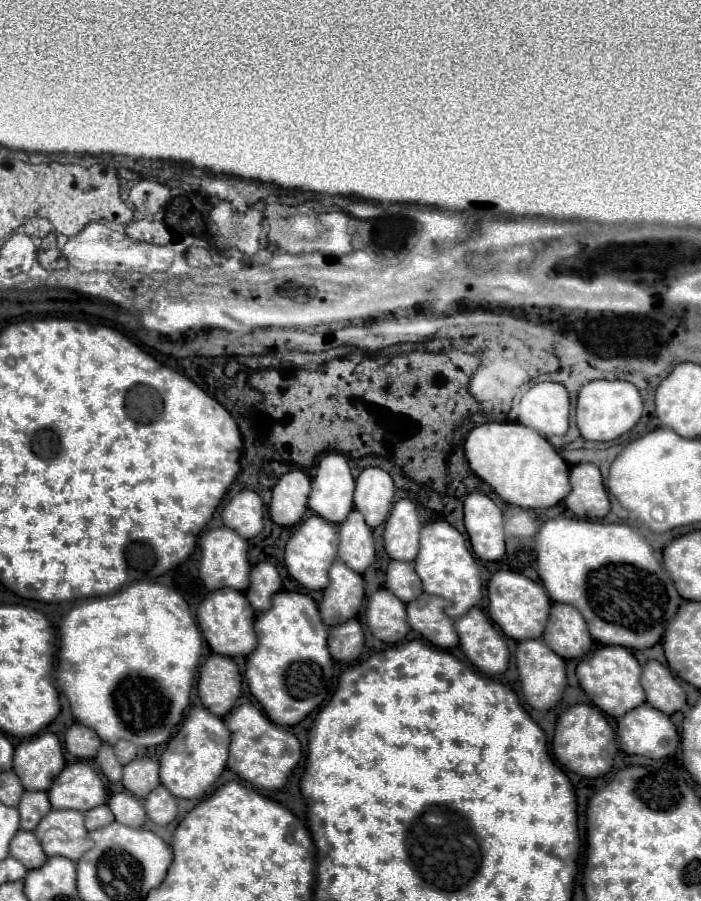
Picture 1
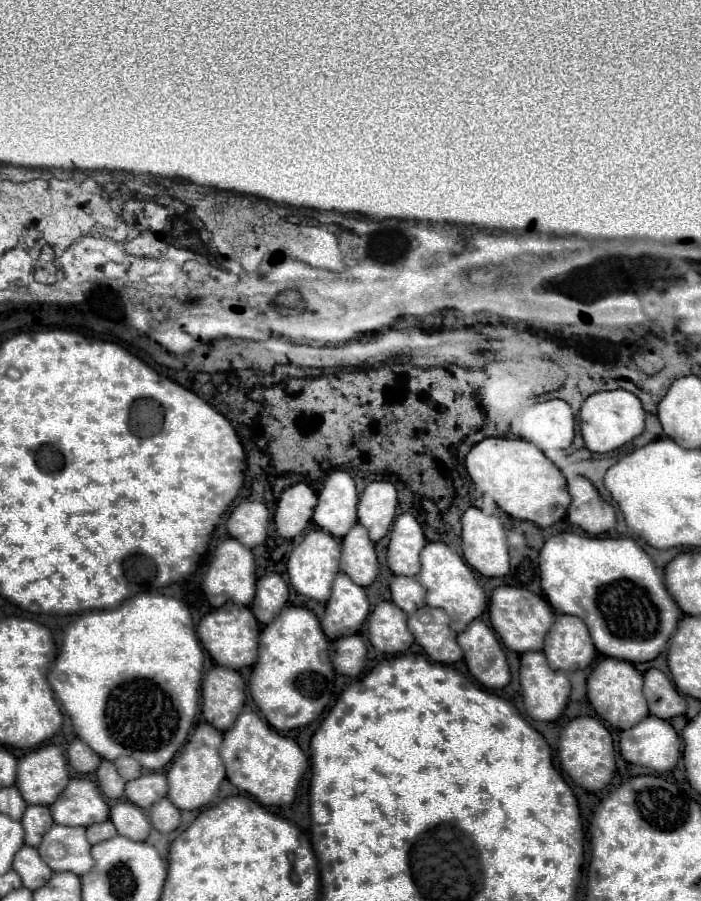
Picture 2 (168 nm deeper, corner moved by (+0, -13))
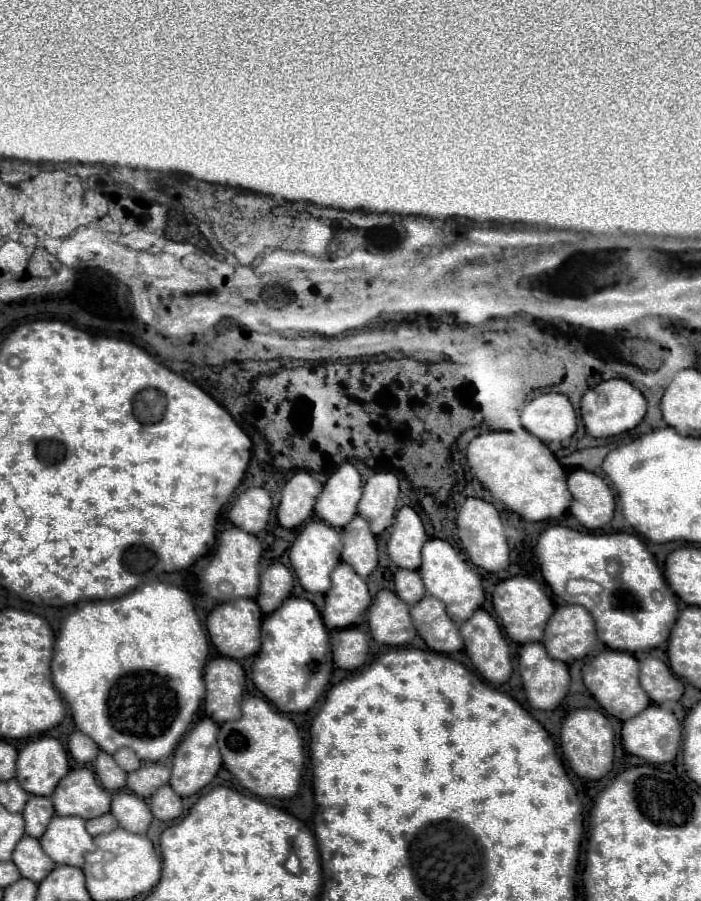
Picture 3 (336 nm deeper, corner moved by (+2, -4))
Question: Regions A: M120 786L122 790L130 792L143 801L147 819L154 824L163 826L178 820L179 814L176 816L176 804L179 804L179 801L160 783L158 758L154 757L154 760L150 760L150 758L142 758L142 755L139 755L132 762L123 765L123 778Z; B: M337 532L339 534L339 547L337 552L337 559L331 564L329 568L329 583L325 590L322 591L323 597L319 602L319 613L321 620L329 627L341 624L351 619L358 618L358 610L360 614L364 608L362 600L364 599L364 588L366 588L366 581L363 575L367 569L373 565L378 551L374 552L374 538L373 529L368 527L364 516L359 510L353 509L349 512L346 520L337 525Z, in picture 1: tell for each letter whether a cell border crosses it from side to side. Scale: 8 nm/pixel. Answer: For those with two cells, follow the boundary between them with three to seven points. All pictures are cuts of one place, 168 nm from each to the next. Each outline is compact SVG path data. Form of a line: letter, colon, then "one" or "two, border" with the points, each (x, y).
A: two, border (160, 785), (156, 785), (142, 800)
B: two, border (337, 559), (340, 559), (362, 575)

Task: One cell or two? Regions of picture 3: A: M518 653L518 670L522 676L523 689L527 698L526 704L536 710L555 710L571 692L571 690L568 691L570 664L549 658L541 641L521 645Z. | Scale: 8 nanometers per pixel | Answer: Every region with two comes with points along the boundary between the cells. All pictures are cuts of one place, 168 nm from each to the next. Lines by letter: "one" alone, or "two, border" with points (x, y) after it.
A: one

